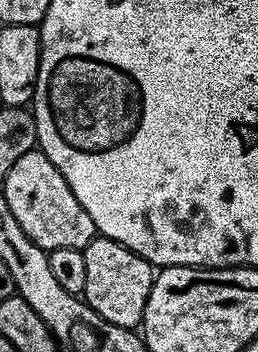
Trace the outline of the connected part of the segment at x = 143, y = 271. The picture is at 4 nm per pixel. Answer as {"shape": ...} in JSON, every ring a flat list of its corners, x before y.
{"shape":[[103,236,92,239,89,246,85,246,86,284,82,295,88,307,98,316,110,320,110,324,136,328,143,323,146,300,150,296,154,267,142,256,127,250,122,244]]}

